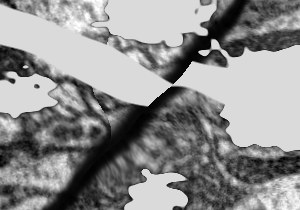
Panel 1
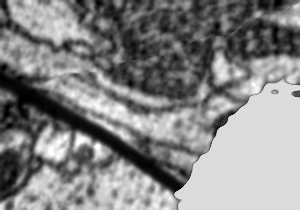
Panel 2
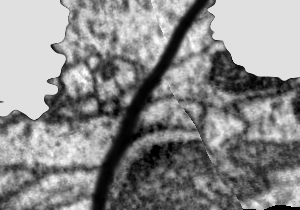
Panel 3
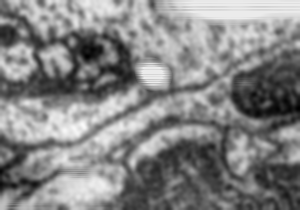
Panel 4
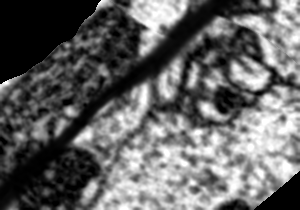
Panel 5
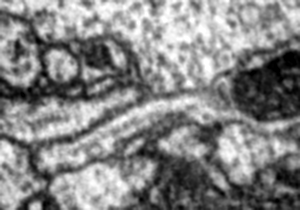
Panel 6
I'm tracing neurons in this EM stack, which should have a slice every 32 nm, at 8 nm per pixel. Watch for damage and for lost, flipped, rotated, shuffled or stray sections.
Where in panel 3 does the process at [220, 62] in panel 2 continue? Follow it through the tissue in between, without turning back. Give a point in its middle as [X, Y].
[218, 127]

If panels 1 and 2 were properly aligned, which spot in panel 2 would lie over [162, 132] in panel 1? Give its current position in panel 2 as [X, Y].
[161, 80]

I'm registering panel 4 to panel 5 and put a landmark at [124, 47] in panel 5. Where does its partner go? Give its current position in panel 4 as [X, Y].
[139, 200]

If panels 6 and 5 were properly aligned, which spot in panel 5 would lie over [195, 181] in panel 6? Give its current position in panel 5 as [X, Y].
[88, 92]

